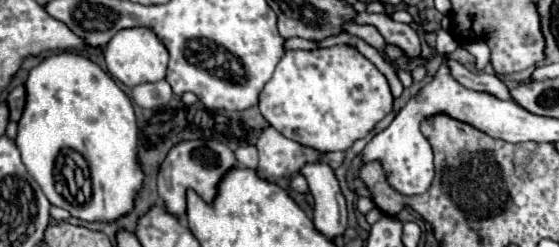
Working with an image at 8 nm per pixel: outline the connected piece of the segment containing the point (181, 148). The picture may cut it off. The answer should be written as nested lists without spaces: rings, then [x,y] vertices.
[[[185,140],[173,146],[161,164],[159,176],[157,176],[157,190],[165,204],[165,210],[185,218],[185,190],[193,188],[205,202],[211,202],[217,192],[217,182],[225,176],[229,168],[237,166],[233,150],[229,150],[225,144],[217,140]]]

